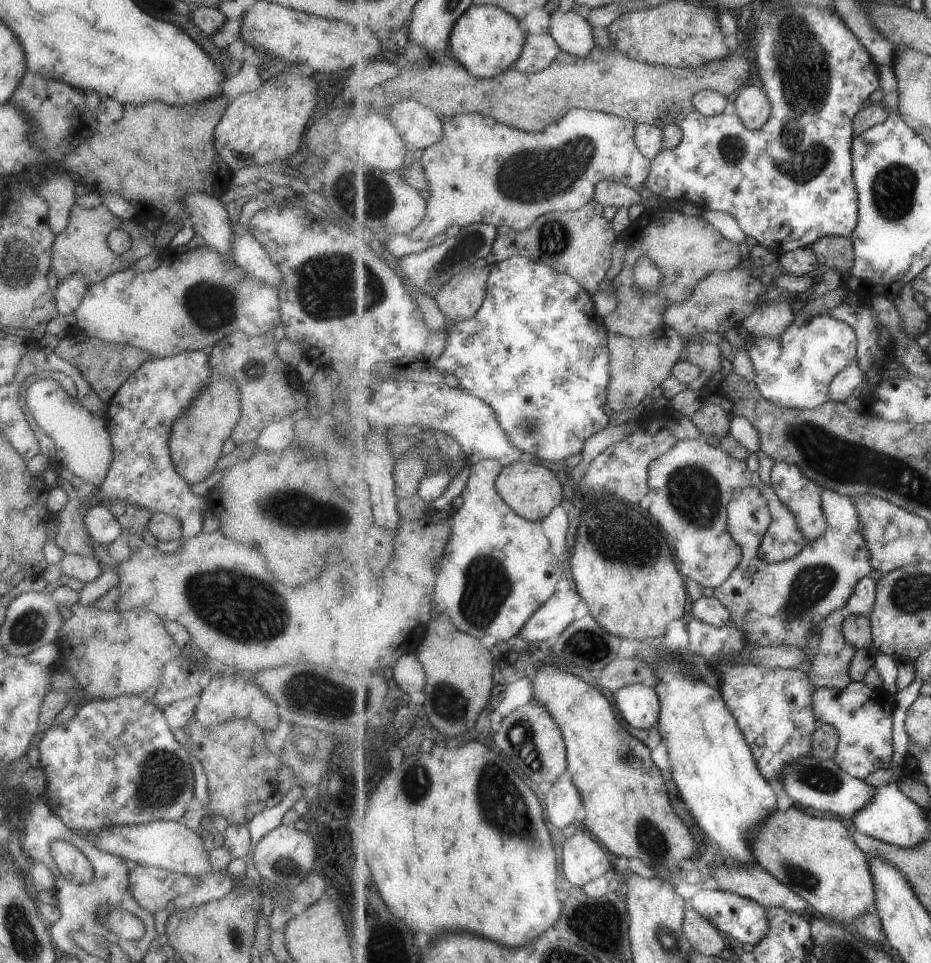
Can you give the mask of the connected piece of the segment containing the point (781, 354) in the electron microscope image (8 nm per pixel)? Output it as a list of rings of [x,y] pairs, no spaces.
[[[826,314],[810,315],[807,320],[797,318],[783,336],[771,338],[755,335],[755,341],[755,346],[751,346],[753,350],[748,352],[754,367],[755,384],[767,400],[781,407],[813,409],[825,404],[831,398],[831,384],[835,377],[851,366],[851,362],[858,360],[858,334],[854,327]]]

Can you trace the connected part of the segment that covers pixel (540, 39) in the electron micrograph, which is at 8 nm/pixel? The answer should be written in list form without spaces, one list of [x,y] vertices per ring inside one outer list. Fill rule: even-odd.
[[[550,33],[529,35],[525,48],[513,67],[521,72],[537,73],[555,61],[561,51]]]

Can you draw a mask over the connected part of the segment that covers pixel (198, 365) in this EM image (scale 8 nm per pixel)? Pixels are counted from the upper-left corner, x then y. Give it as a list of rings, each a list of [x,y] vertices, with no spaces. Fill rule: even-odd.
[[[202,350],[181,352],[147,360],[140,364],[119,385],[106,403],[105,421],[113,450],[111,466],[97,487],[99,502],[90,506],[83,517],[87,537],[101,546],[109,546],[122,536],[119,521],[107,506],[110,499],[123,499],[131,506],[139,506],[150,515],[165,513],[177,518],[183,537],[192,537],[202,531],[203,512],[208,504],[205,496],[194,494],[190,486],[173,468],[168,449],[171,422],[183,416],[183,410],[209,384],[211,369]]]

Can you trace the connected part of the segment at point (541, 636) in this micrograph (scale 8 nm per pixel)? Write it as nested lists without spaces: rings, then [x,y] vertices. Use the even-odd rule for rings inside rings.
[[[572,589],[557,591],[531,616],[520,635],[529,642],[552,643],[563,630],[567,630],[567,626],[571,626],[571,622],[575,622],[575,608],[579,602],[584,599],[577,589],[575,592]]]

